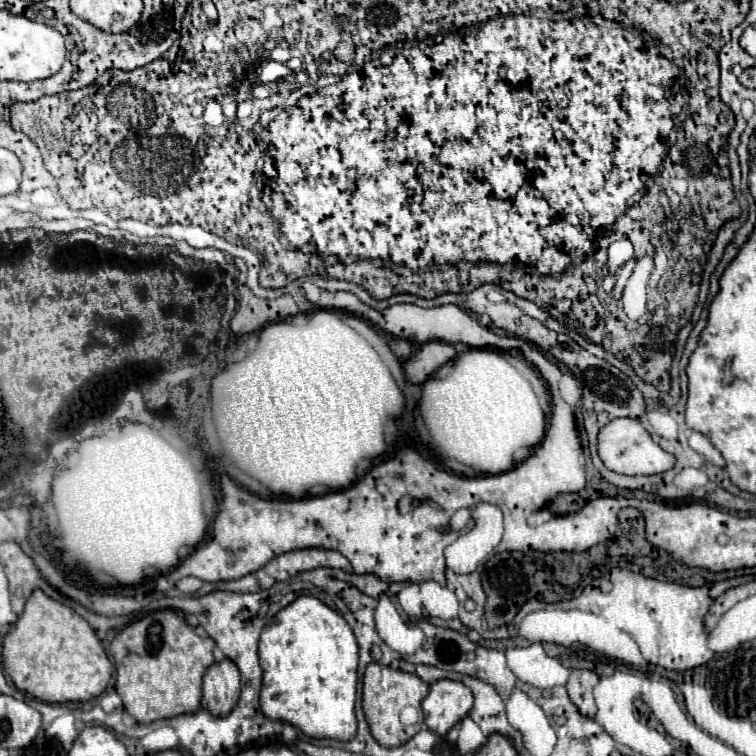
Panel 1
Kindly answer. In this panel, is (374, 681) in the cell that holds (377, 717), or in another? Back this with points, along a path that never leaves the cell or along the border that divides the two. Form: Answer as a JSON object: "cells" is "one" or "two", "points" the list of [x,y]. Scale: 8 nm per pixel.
{"cells":"one","points":[[369,699]]}

